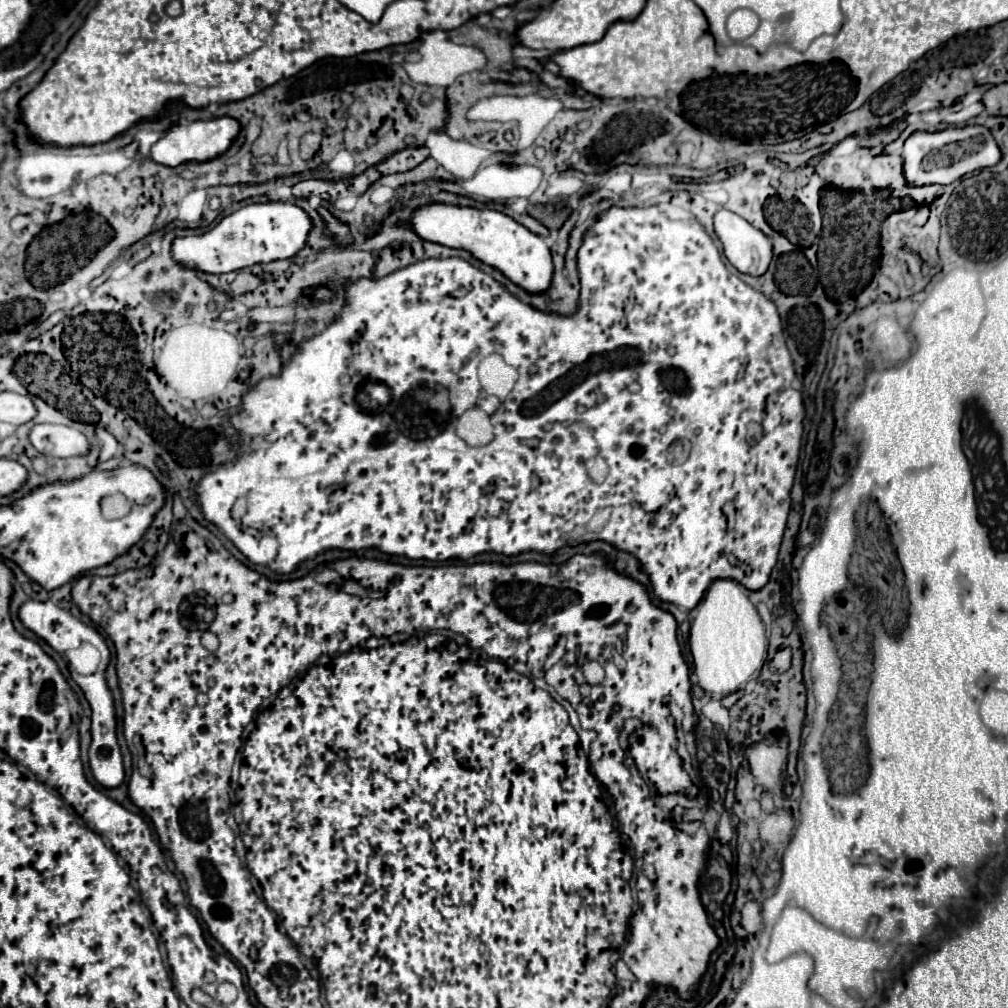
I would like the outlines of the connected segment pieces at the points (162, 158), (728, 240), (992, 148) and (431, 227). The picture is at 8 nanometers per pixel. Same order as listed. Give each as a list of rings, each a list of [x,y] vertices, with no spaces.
[[[229,115],[207,119],[207,121],[191,121],[187,125],[175,123],[159,137],[157,143],[151,145],[149,159],[159,165],[167,165],[167,167],[179,167],[189,161],[195,161],[195,163],[211,161],[211,159],[227,153],[229,147],[233,145],[233,141],[239,137],[239,133],[241,133],[241,123]]]
[[[727,209],[715,213],[715,233],[733,267],[749,275],[765,273],[773,257],[769,237]]]
[[[947,127],[941,131],[915,131],[903,145],[905,177],[909,185],[953,183],[971,171],[993,167],[1001,161],[1001,149],[987,127]]]
[[[427,203],[411,213],[409,227],[423,241],[439,243],[445,247],[459,247],[473,253],[479,261],[499,269],[505,277],[509,277],[515,285],[523,287],[529,293],[541,293],[541,289],[549,289],[553,263],[545,239],[537,237],[505,213],[487,213],[487,209],[481,211],[449,203]]]

